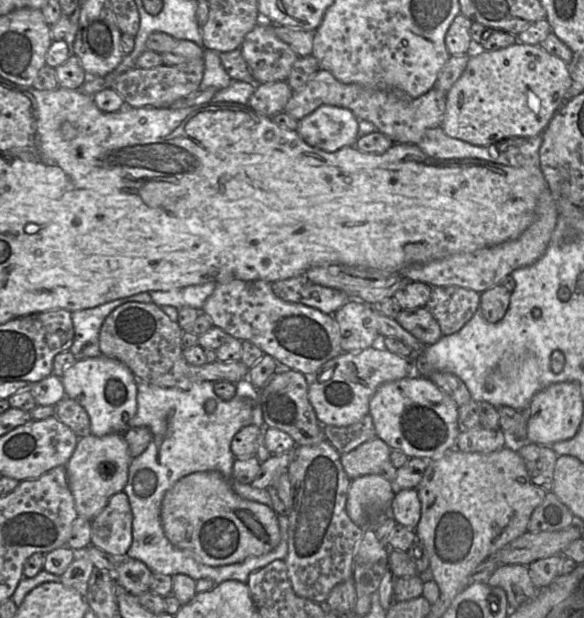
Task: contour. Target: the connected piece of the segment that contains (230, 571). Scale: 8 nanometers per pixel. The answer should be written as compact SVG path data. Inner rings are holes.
M135 378L135 382L137 411L130 420L130 427L148 427L152 439L142 454L131 459L127 483L123 489L132 511L132 543L126 556L143 562L152 572L169 576L186 574L194 580L209 578L216 584L227 580L247 583L252 572L275 560L284 560L288 551L288 516L278 515L281 539L275 549L264 555L223 566L209 566L173 546L163 532L160 518L161 502L166 491L182 477L200 471L217 471L232 486L230 478L233 477L232 467L236 459L231 452L234 435L251 424L264 427L259 402L260 390L256 389L248 378L244 378L235 384L235 396L225 401L214 393L215 382L212 381L177 385L172 388L153 386L140 378ZM242 397L250 397L256 402L255 406L246 407ZM208 400L216 402L213 413L208 413L205 409Z

